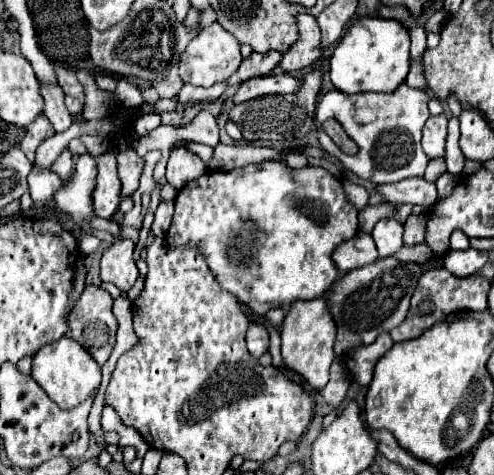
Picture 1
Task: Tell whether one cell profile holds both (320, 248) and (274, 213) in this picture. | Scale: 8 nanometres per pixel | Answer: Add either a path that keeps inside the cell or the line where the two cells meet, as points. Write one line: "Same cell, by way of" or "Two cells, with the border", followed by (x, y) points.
Same cell, by way of (305, 223)

